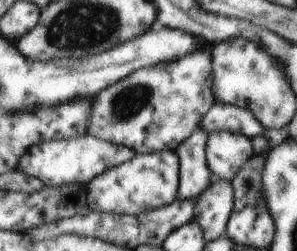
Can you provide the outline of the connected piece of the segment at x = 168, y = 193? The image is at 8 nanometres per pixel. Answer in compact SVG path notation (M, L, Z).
M174 149L151 154L138 153L126 163L108 168L87 184L89 211L137 216L174 203L178 199L181 180L181 160Z

